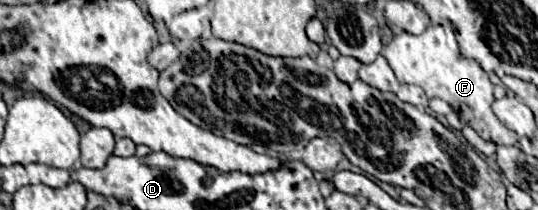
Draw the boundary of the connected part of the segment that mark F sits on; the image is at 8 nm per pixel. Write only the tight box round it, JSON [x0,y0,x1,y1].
[383,25,519,145]

